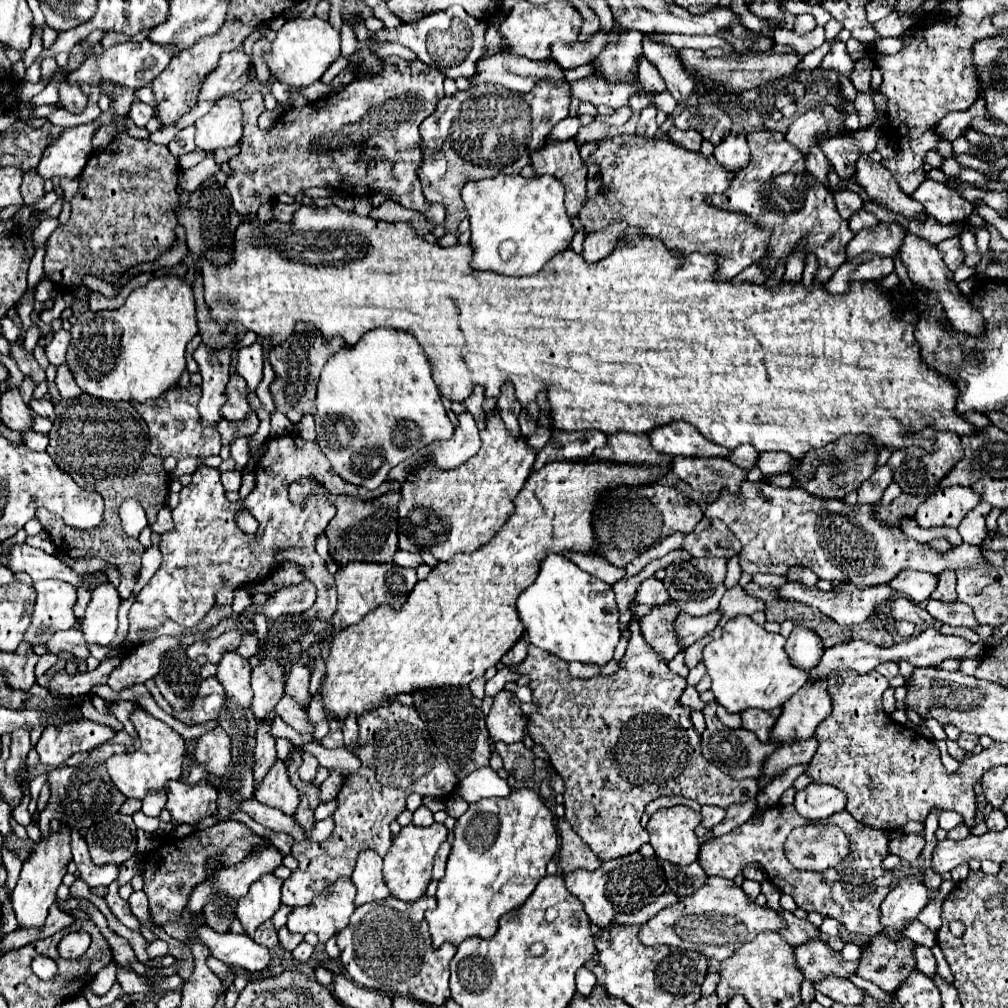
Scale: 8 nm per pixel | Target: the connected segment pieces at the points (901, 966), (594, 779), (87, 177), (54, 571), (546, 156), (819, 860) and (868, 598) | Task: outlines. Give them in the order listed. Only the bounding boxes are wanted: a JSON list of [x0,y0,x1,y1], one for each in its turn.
[[856,936,916,992],[510,618,758,860],[44,84,178,288],[6,544,106,588],[530,140,586,216],[786,828,844,872],[776,582,896,626]]

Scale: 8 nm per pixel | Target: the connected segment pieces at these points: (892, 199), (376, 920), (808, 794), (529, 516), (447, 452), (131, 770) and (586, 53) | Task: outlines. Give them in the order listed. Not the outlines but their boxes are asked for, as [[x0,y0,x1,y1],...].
[[854,154,924,218],[338,896,456,1006],[794,784,846,820],[320,460,668,720],[428,412,480,470],[106,708,184,800],[552,20,626,70]]

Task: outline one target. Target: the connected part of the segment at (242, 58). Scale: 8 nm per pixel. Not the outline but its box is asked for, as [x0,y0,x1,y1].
[198,50,250,102]

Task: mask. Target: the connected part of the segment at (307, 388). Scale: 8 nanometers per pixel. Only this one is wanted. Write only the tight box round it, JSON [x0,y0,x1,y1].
[268,324,344,424]

